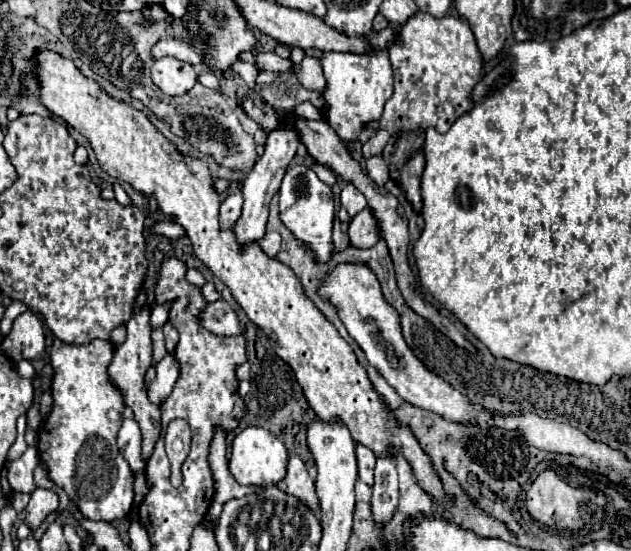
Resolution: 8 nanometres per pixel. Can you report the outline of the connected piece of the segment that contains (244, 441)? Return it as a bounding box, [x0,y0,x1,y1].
[229,427,287,485]

